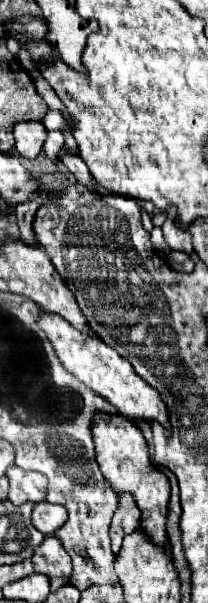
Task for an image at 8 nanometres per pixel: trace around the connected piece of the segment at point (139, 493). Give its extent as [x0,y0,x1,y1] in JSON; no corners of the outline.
[91,412,169,546]

